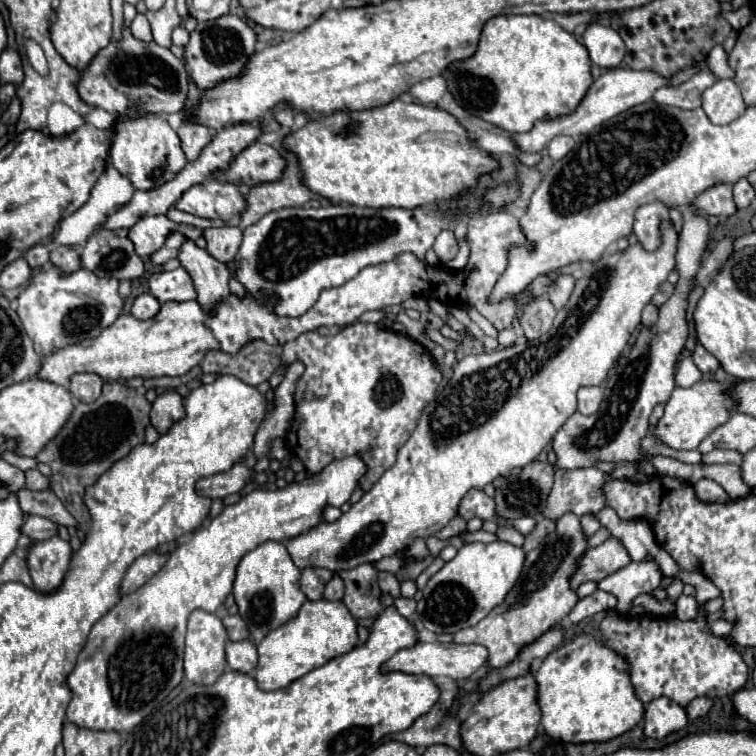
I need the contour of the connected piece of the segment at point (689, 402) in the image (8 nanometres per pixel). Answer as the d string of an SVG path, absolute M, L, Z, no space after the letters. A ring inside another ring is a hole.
M729 377L725 381L699 381L689 389L681 389L677 387L667 405L665 405L665 415L663 419L657 423L655 435L657 439L661 439L663 443L667 443L673 449L697 449L697 445L719 425L723 425L731 413L735 411L735 397L733 397L733 387L739 383L737 377Z

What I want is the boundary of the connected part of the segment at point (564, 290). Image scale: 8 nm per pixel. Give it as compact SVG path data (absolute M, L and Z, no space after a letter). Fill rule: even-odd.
M561 275L551 287L549 287L549 301L555 305L555 309L561 309L571 293L573 293L573 285L575 285L575 279L571 275Z

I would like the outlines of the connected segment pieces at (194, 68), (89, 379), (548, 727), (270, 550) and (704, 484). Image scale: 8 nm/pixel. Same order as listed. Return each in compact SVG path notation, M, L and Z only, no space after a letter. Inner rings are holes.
M227 13L219 19L199 23L197 29L191 33L189 45L185 45L189 77L203 91L213 89L227 79L239 77L243 73L249 57L255 53L255 43L257 43L257 33L237 15Z
M79 373L69 379L69 391L81 403L95 401L101 395L101 387L103 387L101 377L93 373Z
M581 633L571 641L563 643L555 651L551 651L539 671L535 673L539 685L539 705L541 705L541 725L547 735L567 741L567 743L589 743L589 741L609 741L613 737L623 735L633 729L645 713L645 705L635 697L635 689L629 677L627 659L603 643L597 643L593 635Z
M265 541L241 559L233 585L233 597L239 607L239 615L249 627L249 641L253 645L259 645L259 641L263 641L271 629L277 629L279 625L293 619L299 607L307 601L299 587L299 577L299 567L295 567L291 561L285 545L277 541Z
M699 479L695 485L695 493L697 493L697 497L701 499L701 501L707 501L707 503L715 503L715 501L729 501L731 497L727 497L727 493L725 493L725 489L719 485L719 483L715 483L715 481L711 481L711 479Z

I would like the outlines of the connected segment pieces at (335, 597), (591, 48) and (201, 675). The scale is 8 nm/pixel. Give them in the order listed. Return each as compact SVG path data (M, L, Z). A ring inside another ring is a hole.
M333 577L327 585L325 585L325 593L323 599L325 601L339 601L343 597L343 581L339 577Z
M595 23L583 35L591 61L601 69L615 69L625 57L625 45L613 27Z
M197 609L189 615L187 623L187 635L185 635L185 679L197 685L213 685L217 677L225 671L225 643L227 643L227 631L215 613L207 613L203 609Z

